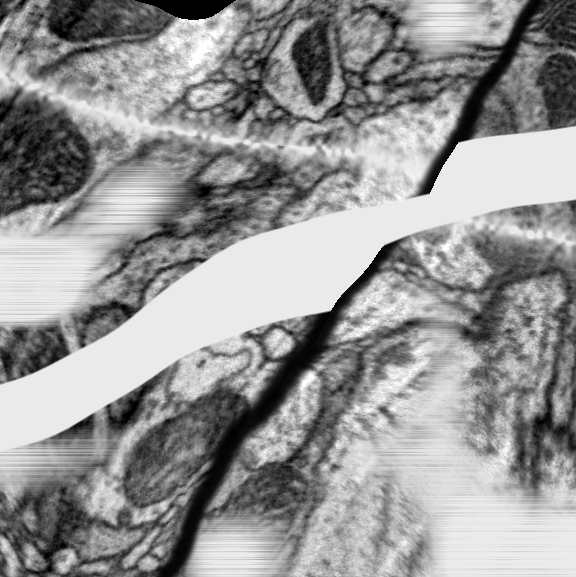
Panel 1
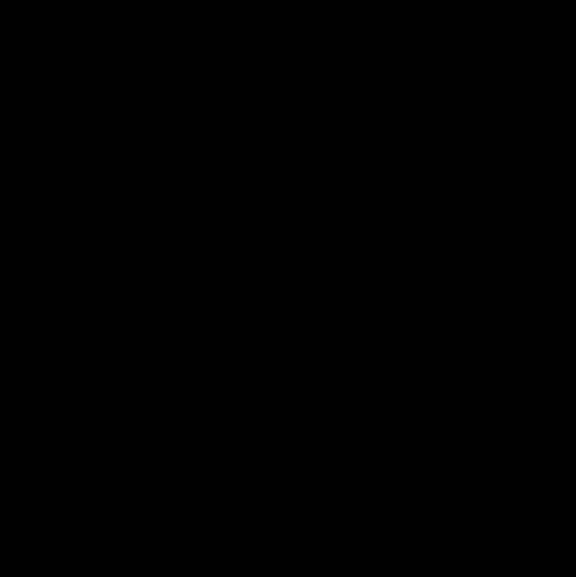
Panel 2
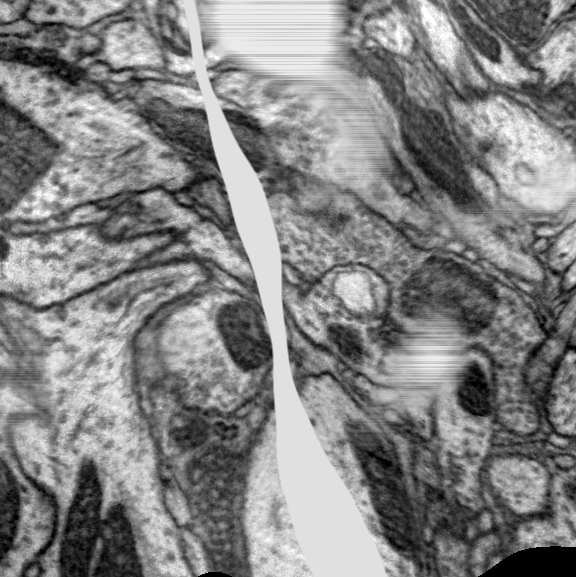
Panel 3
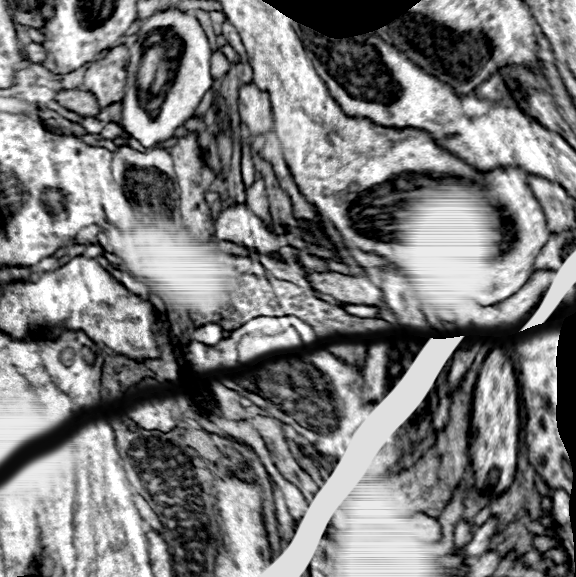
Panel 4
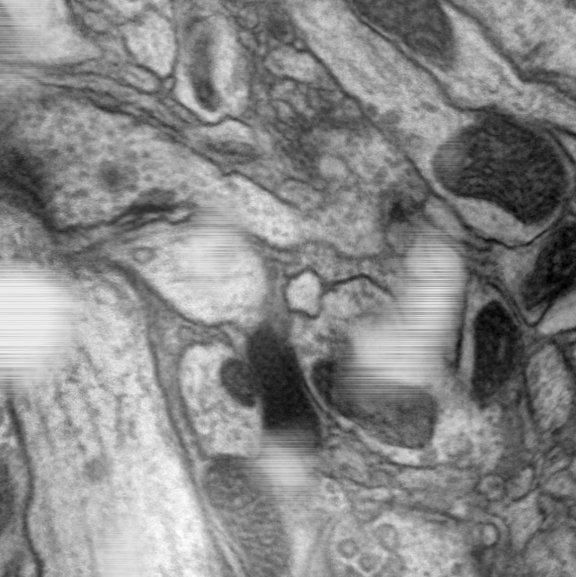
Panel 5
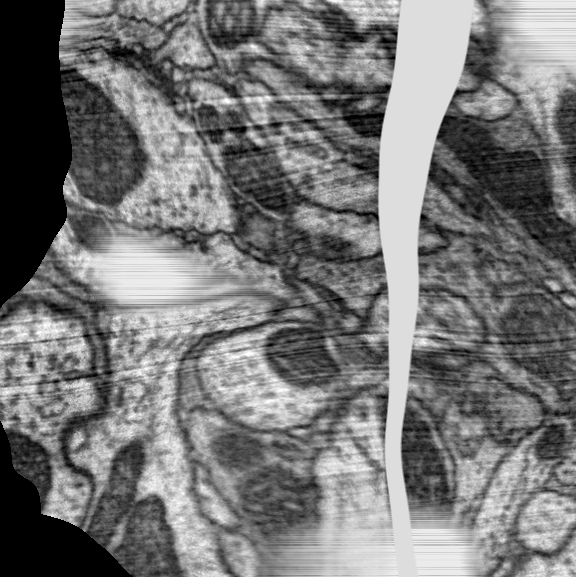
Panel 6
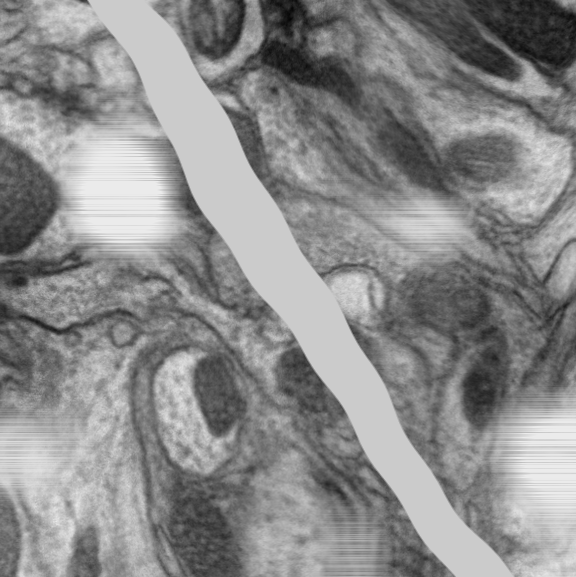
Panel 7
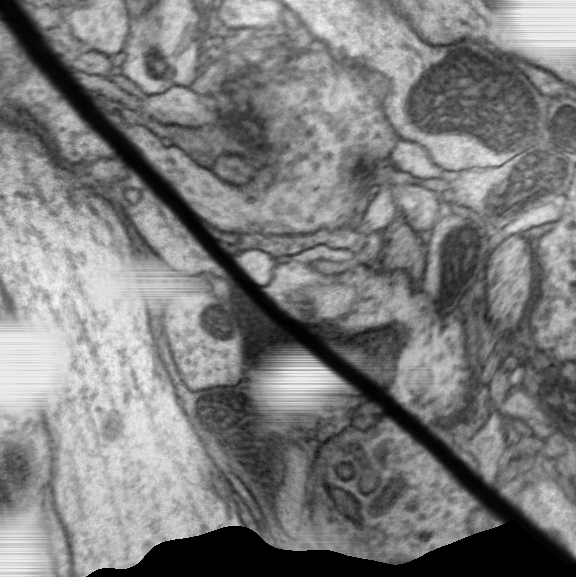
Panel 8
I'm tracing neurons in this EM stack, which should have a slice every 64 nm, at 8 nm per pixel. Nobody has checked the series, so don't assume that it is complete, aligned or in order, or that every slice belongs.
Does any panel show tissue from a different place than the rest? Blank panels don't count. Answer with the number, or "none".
none

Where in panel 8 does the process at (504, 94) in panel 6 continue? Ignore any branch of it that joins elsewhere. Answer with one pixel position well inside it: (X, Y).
(240, 10)

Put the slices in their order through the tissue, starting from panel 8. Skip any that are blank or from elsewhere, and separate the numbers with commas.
8, 5, 1, 4, 7, 3, 6

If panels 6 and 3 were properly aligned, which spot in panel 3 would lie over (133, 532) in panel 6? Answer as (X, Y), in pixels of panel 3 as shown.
(106, 532)

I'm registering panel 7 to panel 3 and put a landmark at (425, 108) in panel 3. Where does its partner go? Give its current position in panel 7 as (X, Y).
(397, 117)

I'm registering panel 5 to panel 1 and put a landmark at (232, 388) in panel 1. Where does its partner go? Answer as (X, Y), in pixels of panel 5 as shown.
(334, 350)

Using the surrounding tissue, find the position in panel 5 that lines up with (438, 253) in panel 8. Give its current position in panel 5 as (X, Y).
(472, 332)

